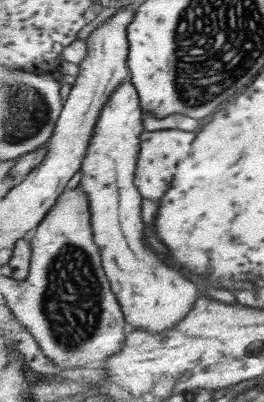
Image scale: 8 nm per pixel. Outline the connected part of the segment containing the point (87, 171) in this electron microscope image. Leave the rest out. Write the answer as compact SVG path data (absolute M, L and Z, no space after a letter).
M131 81L122 83L102 108L86 159L82 162L84 177L81 185L90 199L94 241L101 249L102 263L108 269L108 279L114 283L114 293L118 293L122 309L126 309L128 323L140 329L164 331L190 313L198 299L198 285L178 269L168 267L146 245L146 225L142 221L144 198L136 185L141 136L146 129L142 120L141 97L136 88Z

